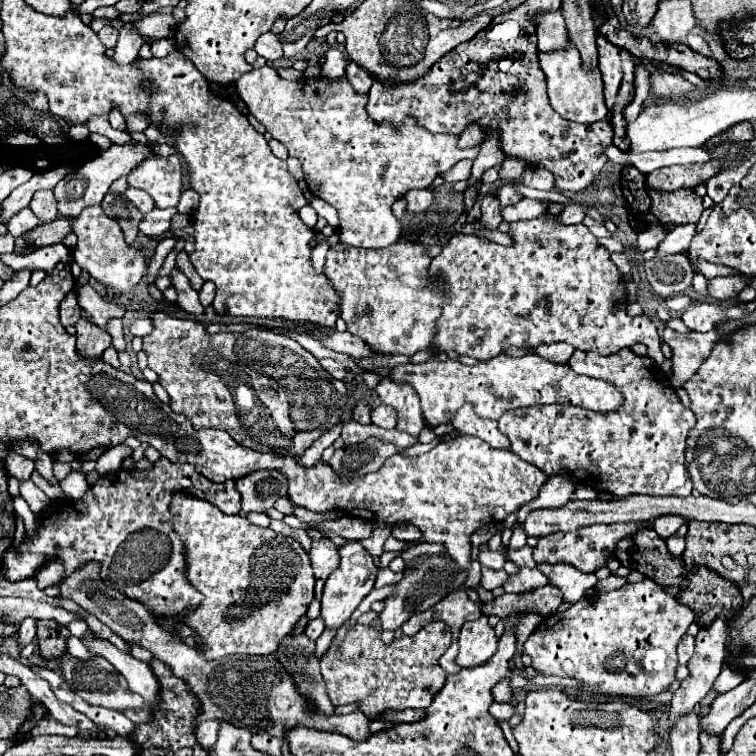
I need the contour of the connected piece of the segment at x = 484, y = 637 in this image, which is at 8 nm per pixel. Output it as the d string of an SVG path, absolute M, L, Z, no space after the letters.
M485 615L463 625L459 637L457 665L461 667L483 665L493 657L495 651L497 651L497 635Z

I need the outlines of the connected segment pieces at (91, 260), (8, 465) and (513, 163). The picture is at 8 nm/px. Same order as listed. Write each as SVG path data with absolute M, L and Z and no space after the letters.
M101 205L83 209L79 217L71 219L71 229L77 235L77 247L73 251L77 265L89 271L89 275L95 277L99 283L103 283L105 287L113 287L117 291L131 291L141 281L143 273L147 271L143 253L125 243L119 225L103 213Z
M11 450L4 460L4 465L9 475L19 481L24 481L30 479L32 472L35 470L35 464L32 462L34 461Z
M507 157L505 163L503 163L503 169L501 169L501 179L505 179L505 181L517 181L517 179L521 179L521 173L523 173L527 167L529 167L527 161Z

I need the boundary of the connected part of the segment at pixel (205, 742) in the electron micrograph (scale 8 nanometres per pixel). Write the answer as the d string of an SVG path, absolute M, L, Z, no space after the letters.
M203 721L197 725L195 729L195 735L197 735L197 741L201 743L203 749L211 749L217 741L217 731L219 731L219 721Z

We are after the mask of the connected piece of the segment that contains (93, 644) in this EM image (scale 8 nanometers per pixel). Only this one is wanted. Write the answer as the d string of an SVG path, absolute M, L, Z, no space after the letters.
M91 629L85 631L83 635L85 647L97 655L107 659L129 683L129 689L137 695L141 695L149 705L157 705L159 701L159 683L153 677L153 671L145 661L133 659L129 653L119 651L115 645L111 645L105 639L99 639Z

